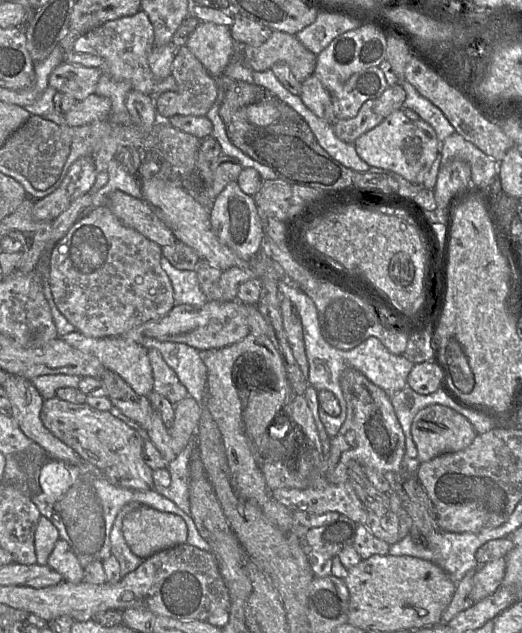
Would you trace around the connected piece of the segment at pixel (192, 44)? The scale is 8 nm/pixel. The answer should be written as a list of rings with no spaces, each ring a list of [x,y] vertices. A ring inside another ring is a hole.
[[[201,22],[186,46],[214,78],[222,76],[231,60],[236,58],[231,28],[212,22]]]

